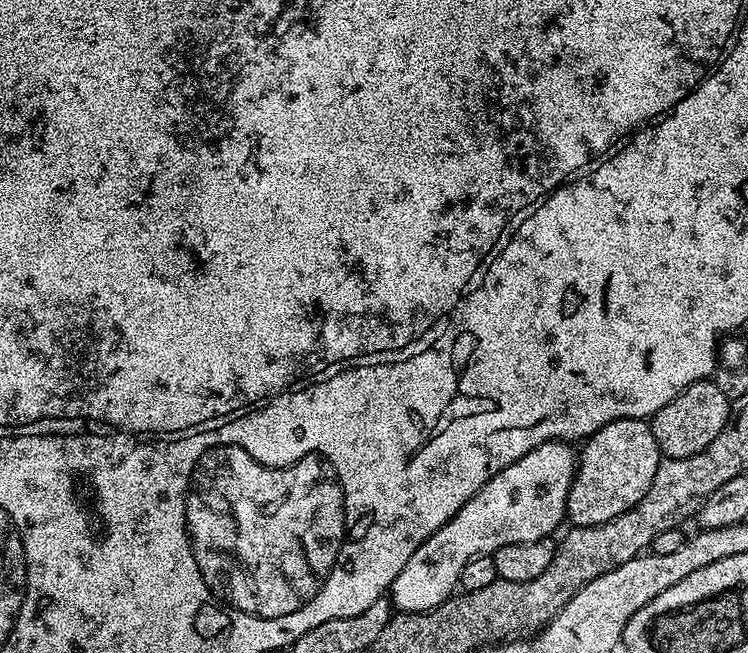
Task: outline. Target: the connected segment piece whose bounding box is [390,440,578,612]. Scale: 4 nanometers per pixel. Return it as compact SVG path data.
M550 440L506 466L506 470L494 474L446 526L430 534L430 538L410 554L410 562L402 566L390 589L393 609L396 612L434 610L457 591L462 566L466 566L470 558L491 556L502 546L551 537L552 531L566 520L568 491L576 476L578 459L572 448L571 443Z

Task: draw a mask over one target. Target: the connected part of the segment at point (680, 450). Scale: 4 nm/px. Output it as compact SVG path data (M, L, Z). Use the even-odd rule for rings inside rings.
M707 379L686 386L682 394L666 402L666 406L662 406L662 410L658 410L655 416L651 417L650 423L660 447L661 457L690 458L706 450L706 446L710 446L710 442L714 442L714 438L718 438L721 430L728 425L729 419L730 402L726 394L718 390L715 382Z

